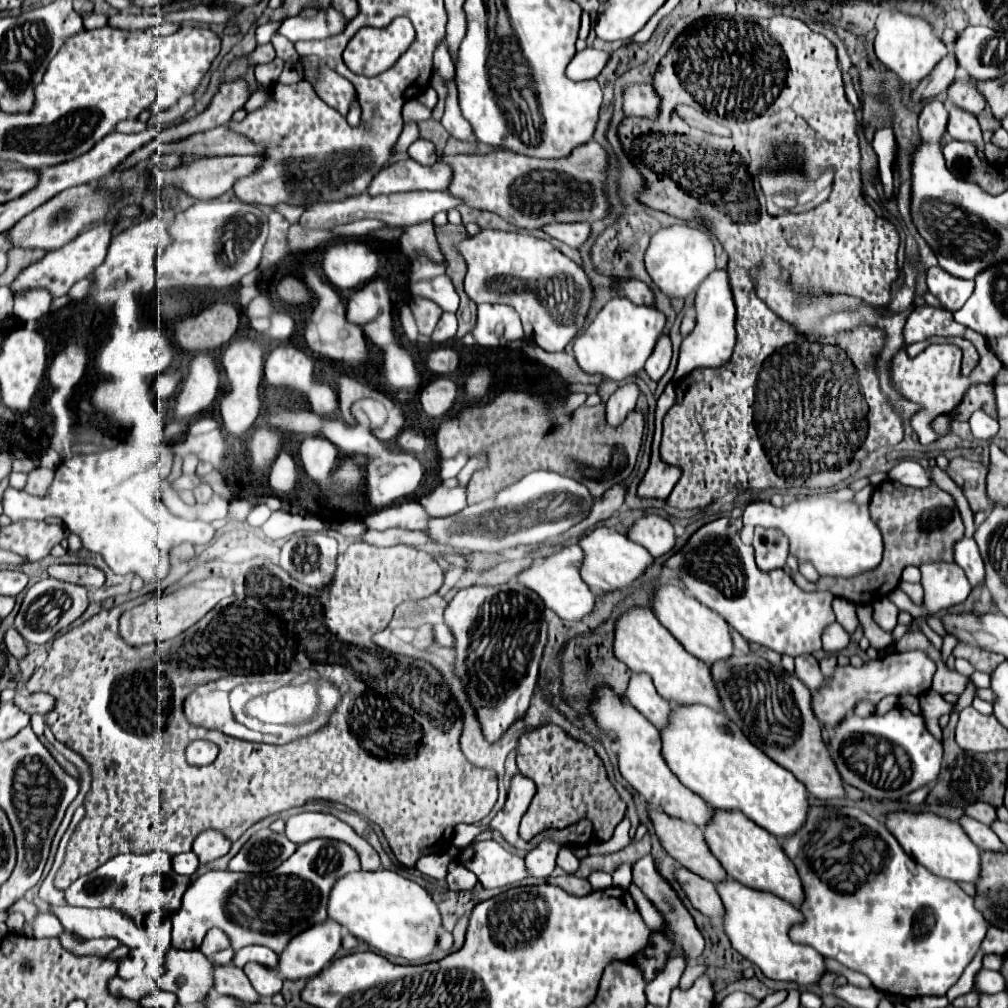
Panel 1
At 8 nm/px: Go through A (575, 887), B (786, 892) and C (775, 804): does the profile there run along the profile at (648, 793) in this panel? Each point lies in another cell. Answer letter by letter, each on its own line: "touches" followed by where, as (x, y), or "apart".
A: apart
B: touches (709, 819)
C: touches (678, 777)

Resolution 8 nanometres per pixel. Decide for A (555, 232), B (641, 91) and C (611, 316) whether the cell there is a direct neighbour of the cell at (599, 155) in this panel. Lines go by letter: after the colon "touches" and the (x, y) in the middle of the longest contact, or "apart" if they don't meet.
A: touches (563, 222)
B: apart
C: apart

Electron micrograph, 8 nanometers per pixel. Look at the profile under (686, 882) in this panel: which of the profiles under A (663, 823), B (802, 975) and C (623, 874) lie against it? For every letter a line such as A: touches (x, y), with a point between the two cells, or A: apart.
A: touches (697, 874)
B: touches (722, 903)
C: apart

